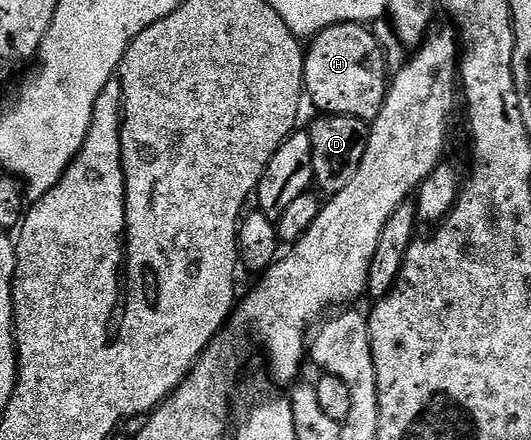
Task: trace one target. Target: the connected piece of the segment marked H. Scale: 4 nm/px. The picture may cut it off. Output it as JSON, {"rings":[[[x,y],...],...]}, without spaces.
{"rings":[[[341,20],[332,26],[324,26],[320,34],[310,39],[303,55],[303,89],[309,102],[319,109],[320,115],[353,116],[370,124],[381,112],[383,101],[387,99],[388,85],[387,55],[379,47],[379,42],[368,27],[366,30],[359,22]]]}

